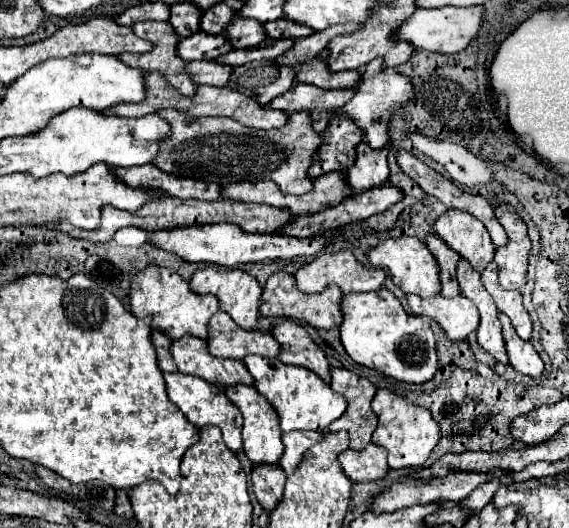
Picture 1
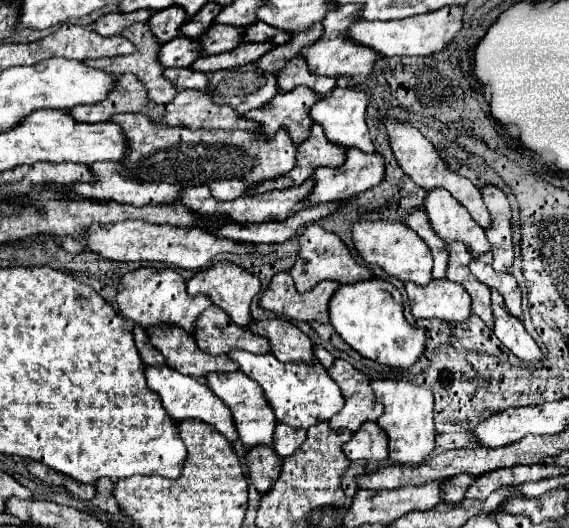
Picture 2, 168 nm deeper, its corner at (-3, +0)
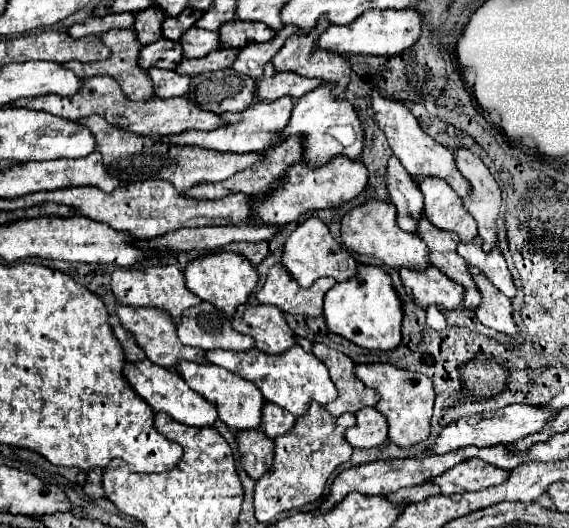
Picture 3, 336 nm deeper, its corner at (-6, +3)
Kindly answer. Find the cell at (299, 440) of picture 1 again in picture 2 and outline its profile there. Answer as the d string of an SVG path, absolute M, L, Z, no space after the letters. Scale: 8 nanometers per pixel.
M276 421L272 447L280 457L288 457L298 449L298 445L302 445L304 437L306 437L306 429L294 429L294 427L288 427L288 425Z

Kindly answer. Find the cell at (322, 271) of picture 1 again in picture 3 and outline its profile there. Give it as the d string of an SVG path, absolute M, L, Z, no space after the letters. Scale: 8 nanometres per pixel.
M307 218L287 238L281 264L287 268L287 272L295 278L295 282L301 288L309 288L315 280L323 278L323 276L331 276L337 282L345 282L357 274L355 258L347 250L343 250L341 244L337 244L337 240L331 236L329 228L319 218Z

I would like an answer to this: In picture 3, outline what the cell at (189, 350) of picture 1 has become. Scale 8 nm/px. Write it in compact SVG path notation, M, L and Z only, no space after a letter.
M117 306L117 316L119 316L119 320L121 320L121 326L135 334L137 344L145 350L147 358L149 358L153 364L163 366L163 368L175 368L181 360L199 362L199 364L209 364L207 358L205 358L205 350L191 348L191 346L183 346L183 342L179 342L177 324L173 322L173 318L171 318L169 314L163 314L163 310Z

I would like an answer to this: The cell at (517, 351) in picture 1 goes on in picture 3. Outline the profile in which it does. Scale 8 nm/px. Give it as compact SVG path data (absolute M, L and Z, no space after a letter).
M469 266L469 268L471 268L471 276L483 296L481 306L475 310L477 320L483 326L503 332L507 336L519 336L519 328L513 320L511 300L507 296L499 294L499 290L495 290L495 286L489 282L489 278L483 272L479 272L475 266Z

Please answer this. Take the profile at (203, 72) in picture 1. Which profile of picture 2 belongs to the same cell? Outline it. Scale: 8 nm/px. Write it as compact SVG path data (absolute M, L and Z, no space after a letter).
M190 67L188 69L164 69L162 75L170 83L174 83L174 87L178 91L182 91L182 89L198 89L198 91L204 91L206 89L206 83L208 83L208 75L206 73L192 71Z

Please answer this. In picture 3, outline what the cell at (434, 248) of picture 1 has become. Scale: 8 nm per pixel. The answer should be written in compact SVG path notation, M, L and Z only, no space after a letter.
M391 156L387 166L387 188L391 202L397 206L397 222L405 232L417 234L417 222L423 216L423 194L417 182L403 170L401 162Z

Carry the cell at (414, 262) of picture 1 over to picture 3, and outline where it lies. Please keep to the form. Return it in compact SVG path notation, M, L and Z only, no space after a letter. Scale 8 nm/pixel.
M369 200L369 202L353 208L351 212L347 212L341 220L341 240L353 252L373 256L373 258L381 260L383 264L387 264L389 268L401 270L403 266L407 266L409 270L425 270L431 264L427 244L419 236L407 234L397 226L395 206L391 202Z

